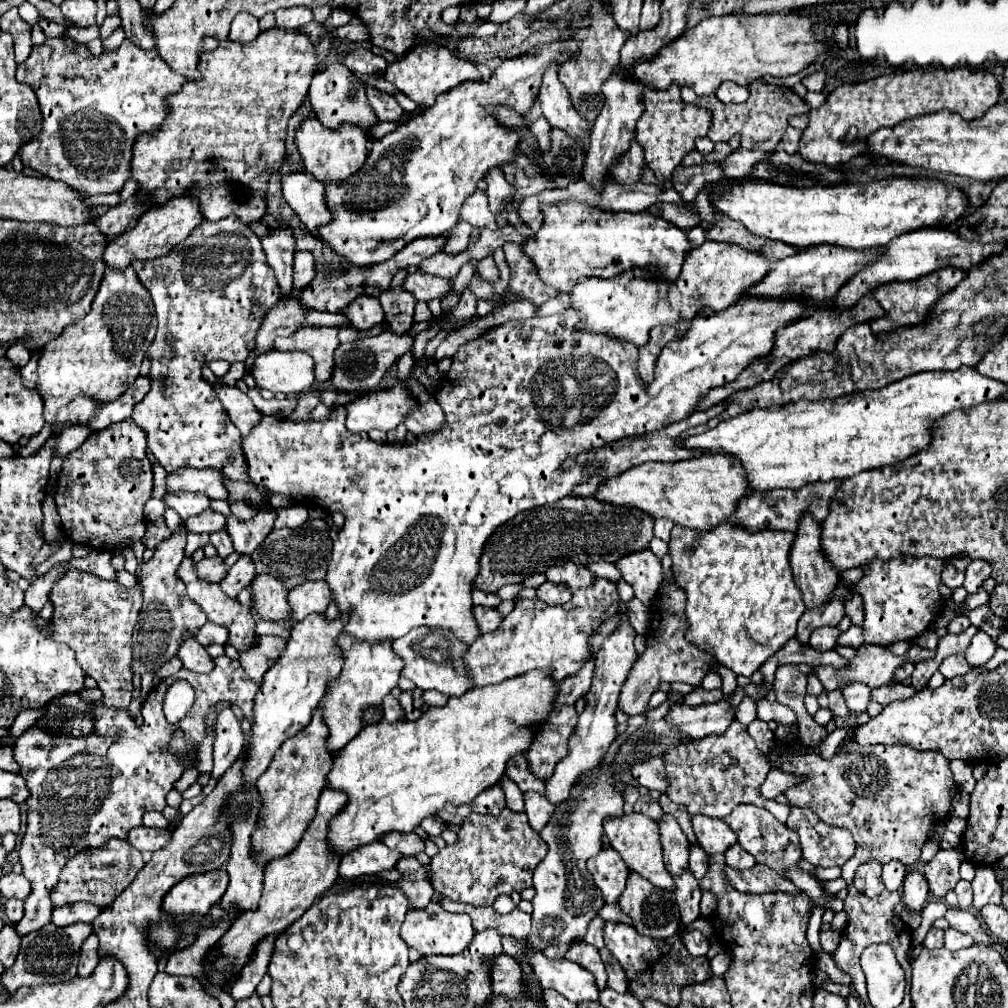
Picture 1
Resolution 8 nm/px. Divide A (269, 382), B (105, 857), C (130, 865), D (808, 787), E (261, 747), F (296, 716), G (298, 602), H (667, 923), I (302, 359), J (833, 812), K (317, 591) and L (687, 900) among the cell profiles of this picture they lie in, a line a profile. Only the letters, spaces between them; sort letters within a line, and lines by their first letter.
A I
B C
D J
E F
G K
H
L

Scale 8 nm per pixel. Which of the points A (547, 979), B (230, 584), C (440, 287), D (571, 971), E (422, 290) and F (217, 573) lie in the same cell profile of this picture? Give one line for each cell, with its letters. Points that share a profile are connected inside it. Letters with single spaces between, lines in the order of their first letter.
A D
B
C E
F

